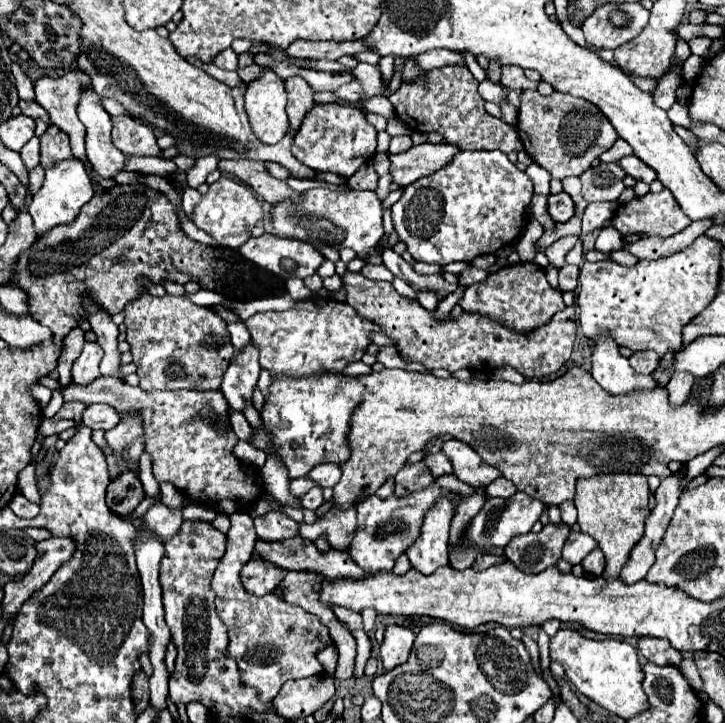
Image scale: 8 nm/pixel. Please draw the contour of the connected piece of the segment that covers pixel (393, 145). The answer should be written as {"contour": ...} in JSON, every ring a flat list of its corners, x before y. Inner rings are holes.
{"contour":[[400,135,400,137,392,137,390,141,390,153,404,153,412,147,412,139,408,135]]}

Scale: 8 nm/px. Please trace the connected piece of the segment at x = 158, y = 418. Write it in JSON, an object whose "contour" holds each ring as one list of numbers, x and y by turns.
{"contour":[[98,377,90,385,70,383,58,387,64,401,84,401,84,403,106,403,114,407,120,415,138,415,144,425,144,451,152,457,152,471,158,483,174,483,178,491,194,505,214,507,216,503,230,499,238,509,250,509,256,499,264,497,264,483,260,471,252,465,240,461,232,447,238,445,238,437,230,425,230,407,222,391,142,391,140,387,130,387,116,377]]}

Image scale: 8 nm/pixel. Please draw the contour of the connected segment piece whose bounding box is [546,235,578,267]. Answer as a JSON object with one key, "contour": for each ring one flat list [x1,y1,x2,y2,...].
{"contour":[[568,235,568,237,562,237,562,239,554,241,554,243,546,249,546,257,548,257,552,263,556,263,556,267,562,267,566,253,576,245,576,241,578,241,578,237,574,237,574,235]]}

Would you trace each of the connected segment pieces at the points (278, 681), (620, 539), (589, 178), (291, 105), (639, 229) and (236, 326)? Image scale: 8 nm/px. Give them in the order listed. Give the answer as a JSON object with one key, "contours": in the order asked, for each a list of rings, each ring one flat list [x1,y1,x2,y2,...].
{"contours":[[[236,511,230,515,232,527,228,531,228,545,220,567,216,567,212,577,212,591,216,593,216,611,222,623,228,627,228,653,234,657,240,669,244,687,258,691,260,701,272,701,280,687,288,679,310,677,310,663,318,663,316,651,328,643,328,629,318,621,316,615,304,611,298,605,290,605,284,599,268,593,264,597,254,597,240,587,240,567,252,555,257,534,252,517,246,511]],[[596,475,590,479,578,479,576,483,576,509,578,509,578,525,582,533,588,533,596,539,598,547,606,557,606,569,602,579,616,579,622,567,628,563,628,555,632,547,644,535,644,521,650,515,648,509,648,481,644,475]],[[600,163,590,167,580,177,582,181,582,197,588,203,596,201,616,201,624,191,624,171,616,163]],[[288,77,286,91,288,91,286,113,290,117,290,129,298,129,306,113,316,105,314,91,302,77]],[[666,187,660,193,634,197,630,203,620,205,612,217,612,227,618,229,620,235,670,237,684,231,690,223]],[[242,321,228,323,228,331,230,331,232,345,234,345,236,351,242,351,250,343,250,333,248,333,248,329,246,329,246,325]]]}

